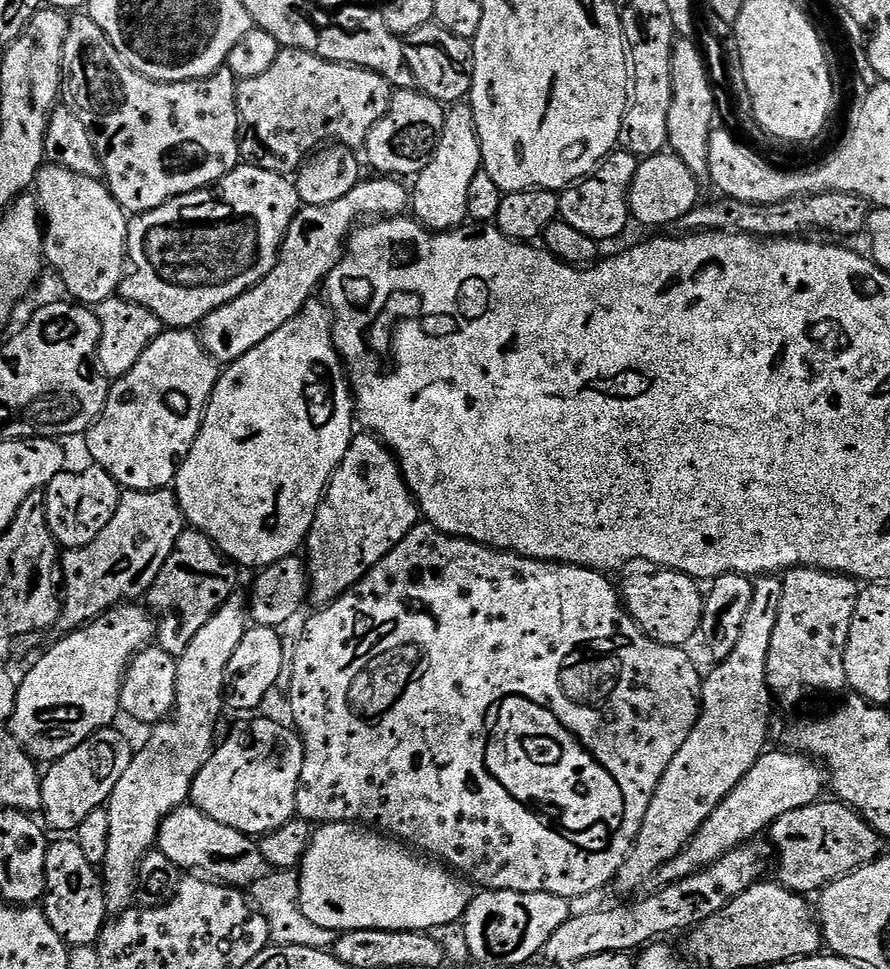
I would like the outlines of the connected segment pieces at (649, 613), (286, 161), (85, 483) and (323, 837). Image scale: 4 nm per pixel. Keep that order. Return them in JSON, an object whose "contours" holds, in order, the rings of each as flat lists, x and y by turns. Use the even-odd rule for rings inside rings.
{"contours":[[[644,570,637,576,632,576,622,584,622,603,627,608,628,613,638,622,638,626,650,638,654,638,663,644,674,644,677,646,687,645,687,640,692,640,696,636,696,631,701,631,704,622,704,601,705,593,700,593,701,585,692,577,673,572,671,570]],[[297,48,283,49,278,54,274,66,266,70,266,74,258,74,258,78,239,81,241,157,247,163,258,166,262,170,292,174,317,149,329,142,353,150,363,149,374,126,388,112,393,95,394,89,388,80,368,68,356,68,352,64,335,64]],[[88,466,85,472,65,470,57,474,47,486,44,509,50,530,61,549,81,548,94,542,114,518,121,495,122,489,116,479,99,466]],[[358,824,319,825,312,833,312,840,298,865,298,871,302,912,306,918,310,918,310,922,337,934,367,928,387,932,432,932,455,920,456,923,463,921,464,912,474,895,473,889,443,863,433,862,409,850,403,843]]]}

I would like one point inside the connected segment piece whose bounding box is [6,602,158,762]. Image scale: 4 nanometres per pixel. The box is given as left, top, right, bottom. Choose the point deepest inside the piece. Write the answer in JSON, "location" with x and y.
{"location":[74,691]}

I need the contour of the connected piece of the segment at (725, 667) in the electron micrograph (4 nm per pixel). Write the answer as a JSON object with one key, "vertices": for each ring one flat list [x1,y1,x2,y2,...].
{"vertices":[[779,575,761,576,754,584,754,602,750,602,750,611,746,614,746,622,742,622,742,634,738,634,738,642,730,655,723,657,720,664,709,675,705,675,701,683,701,711,694,730,686,740,682,749,674,756,667,767,666,774,660,780,658,790,647,807,646,818,632,843,631,853,626,862,619,868,614,881,614,888,622,894,636,891,640,886,655,877,662,865,681,853,693,835,709,818,713,810,720,805,726,794,730,792,746,776,754,762,767,749,770,734,770,718,774,697,768,684,768,655,774,628,778,626,778,614,782,610,782,594,784,581]]}

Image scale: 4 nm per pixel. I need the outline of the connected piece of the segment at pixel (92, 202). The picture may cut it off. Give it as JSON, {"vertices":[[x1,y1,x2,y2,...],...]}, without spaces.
{"vertices":[[48,162,36,176,34,192,46,225,44,255,50,268,64,279,72,295,69,297,85,306,95,306,117,295,129,267,130,216,114,199,107,183]]}

